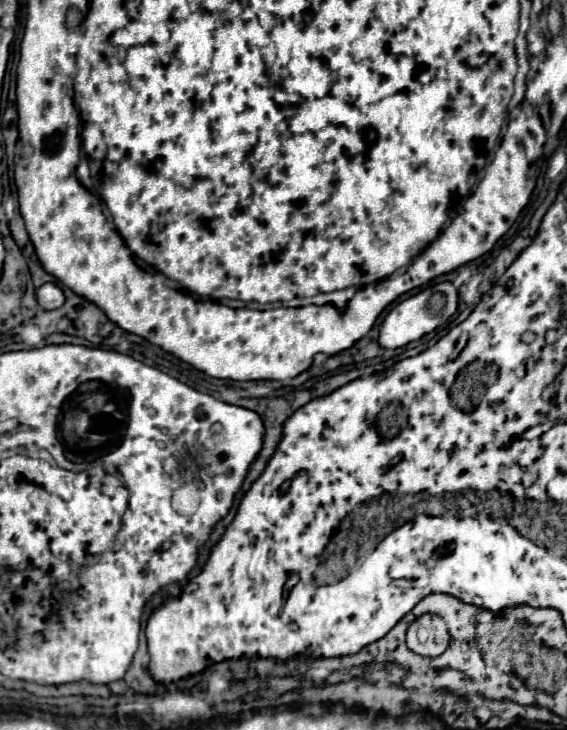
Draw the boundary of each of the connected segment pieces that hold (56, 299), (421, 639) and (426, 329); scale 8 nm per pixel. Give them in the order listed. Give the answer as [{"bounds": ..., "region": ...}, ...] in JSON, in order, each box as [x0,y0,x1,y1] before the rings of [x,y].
[{"bounds":[36,283,64,309],"region":[[[44,283],[36,291],[36,299],[38,299],[38,303],[40,303],[42,309],[58,309],[58,307],[64,305],[64,293],[54,283]]]},{"bounds":[406,615,450,657],"region":[[[422,615],[410,623],[406,633],[406,645],[422,657],[438,657],[446,651],[450,633],[446,621],[438,615]]]},{"bounds":[378,281,458,349],"region":[[[444,281],[444,283],[436,283],[436,285],[430,285],[426,289],[422,289],[420,293],[400,301],[384,319],[382,327],[380,327],[380,337],[378,337],[378,343],[384,347],[384,349],[396,349],[396,347],[402,347],[410,341],[416,341],[420,339],[422,335],[434,331],[438,325],[446,323],[458,309],[458,289],[450,283],[450,281]]]}]

